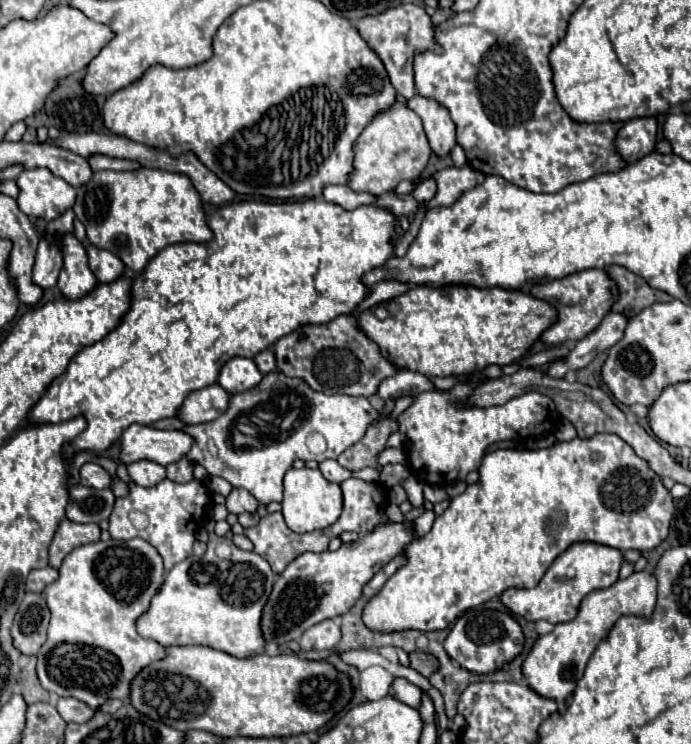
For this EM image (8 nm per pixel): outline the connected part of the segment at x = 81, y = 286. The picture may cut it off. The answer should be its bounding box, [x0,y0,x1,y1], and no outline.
[57,234,97,300]

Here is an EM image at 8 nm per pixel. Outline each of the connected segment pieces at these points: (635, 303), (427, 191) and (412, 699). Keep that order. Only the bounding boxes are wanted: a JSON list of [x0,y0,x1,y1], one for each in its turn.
[[607,266,671,318],[413,178,437,202],[393,678,421,708]]

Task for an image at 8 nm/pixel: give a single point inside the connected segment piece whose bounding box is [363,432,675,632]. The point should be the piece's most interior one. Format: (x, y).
(528, 506)

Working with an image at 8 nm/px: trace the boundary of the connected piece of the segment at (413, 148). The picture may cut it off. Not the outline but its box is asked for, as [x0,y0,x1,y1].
[347,100,433,196]

